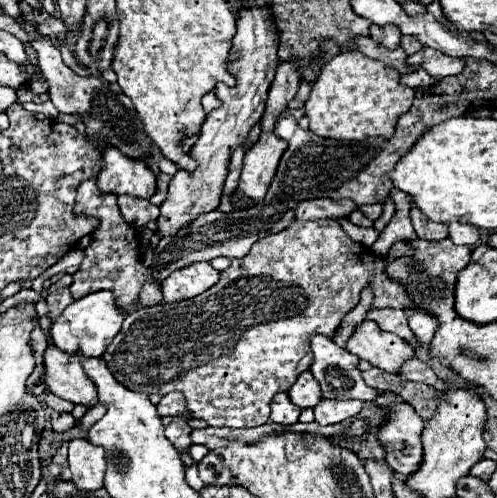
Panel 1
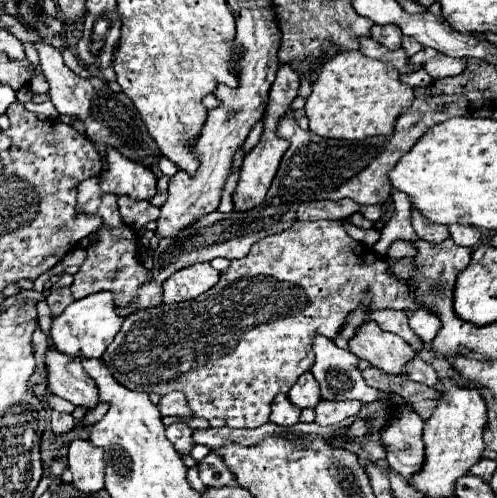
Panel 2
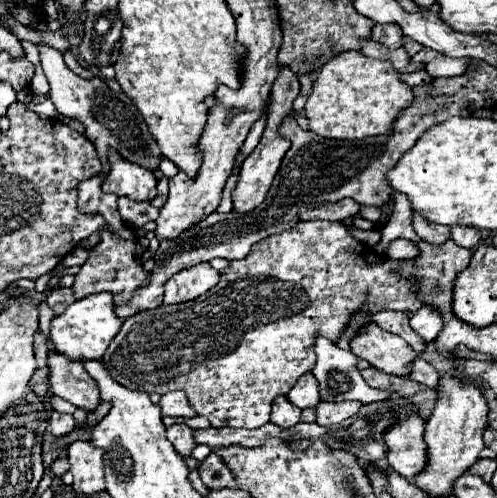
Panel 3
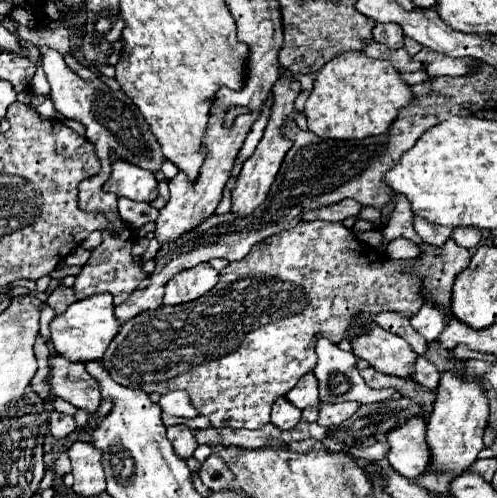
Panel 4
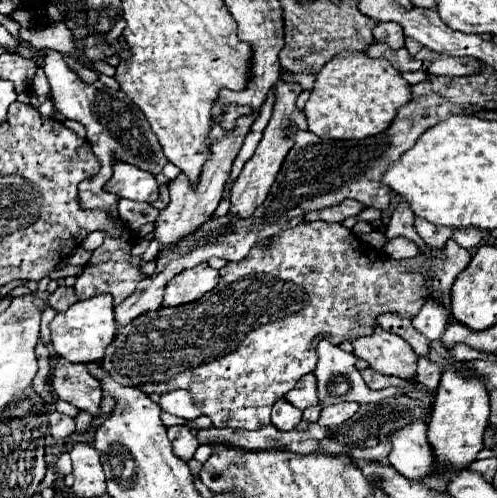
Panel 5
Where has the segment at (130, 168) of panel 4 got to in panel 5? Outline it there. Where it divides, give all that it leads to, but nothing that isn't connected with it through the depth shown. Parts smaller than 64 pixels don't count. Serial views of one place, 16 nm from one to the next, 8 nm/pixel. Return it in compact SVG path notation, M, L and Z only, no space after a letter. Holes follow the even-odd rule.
M126 162L114 164L114 176L106 182L104 190L116 194L118 198L148 202L148 204L152 204L160 196L160 186L156 178Z

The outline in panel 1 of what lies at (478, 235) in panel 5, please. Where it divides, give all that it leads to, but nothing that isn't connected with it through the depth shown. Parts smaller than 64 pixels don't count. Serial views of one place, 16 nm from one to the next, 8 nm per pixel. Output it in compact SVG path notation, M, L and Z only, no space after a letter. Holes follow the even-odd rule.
M448 224L448 232L450 232L450 240L462 246L472 246L480 238L478 228L472 224Z

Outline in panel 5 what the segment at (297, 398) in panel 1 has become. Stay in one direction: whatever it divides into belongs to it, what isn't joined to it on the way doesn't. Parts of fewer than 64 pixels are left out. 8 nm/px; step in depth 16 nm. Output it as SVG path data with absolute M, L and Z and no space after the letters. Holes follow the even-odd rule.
M306 374L302 376L296 386L284 396L292 406L304 410L308 406L314 406L318 404L318 396L316 396L316 378L314 374Z

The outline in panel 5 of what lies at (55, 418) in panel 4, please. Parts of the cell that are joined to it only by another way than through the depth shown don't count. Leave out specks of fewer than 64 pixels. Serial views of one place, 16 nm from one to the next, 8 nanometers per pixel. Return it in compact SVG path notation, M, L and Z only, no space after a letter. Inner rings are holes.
M52 412L50 414L50 436L54 440L64 440L68 438L72 432L74 432L74 418L68 418L66 414L60 414L60 412Z

